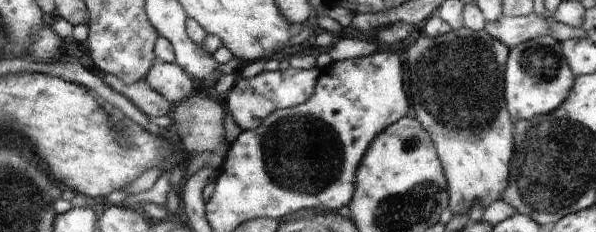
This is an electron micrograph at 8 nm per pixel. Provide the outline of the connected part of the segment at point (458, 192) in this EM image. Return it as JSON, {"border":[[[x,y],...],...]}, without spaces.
{"border":[[[460,27],[456,30],[451,30],[450,33],[436,37],[434,39],[422,35],[416,39],[407,50],[404,51],[404,57],[407,59],[408,66],[408,84],[410,89],[410,99],[414,99],[412,103],[412,112],[415,118],[421,121],[422,127],[429,132],[430,137],[433,137],[435,147],[437,148],[438,158],[441,161],[444,169],[444,176],[446,177],[448,193],[450,193],[450,211],[452,215],[469,214],[471,207],[480,201],[485,208],[492,205],[492,203],[501,199],[502,194],[508,185],[508,175],[510,175],[510,161],[512,161],[512,153],[514,153],[514,123],[510,121],[509,109],[506,109],[504,103],[504,81],[505,69],[508,66],[509,48],[501,40],[494,39],[485,30],[478,32],[470,31],[470,29]]]}

